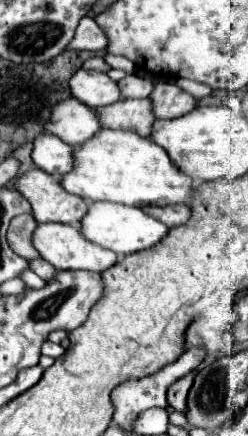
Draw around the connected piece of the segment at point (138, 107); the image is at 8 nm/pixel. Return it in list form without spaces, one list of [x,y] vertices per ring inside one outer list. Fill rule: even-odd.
[[[120,99],[116,105],[104,105],[104,109],[96,109],[100,113],[100,125],[106,129],[124,129],[124,131],[134,131],[142,137],[148,137],[152,131],[154,123],[154,113],[152,113],[152,103],[150,99]]]

